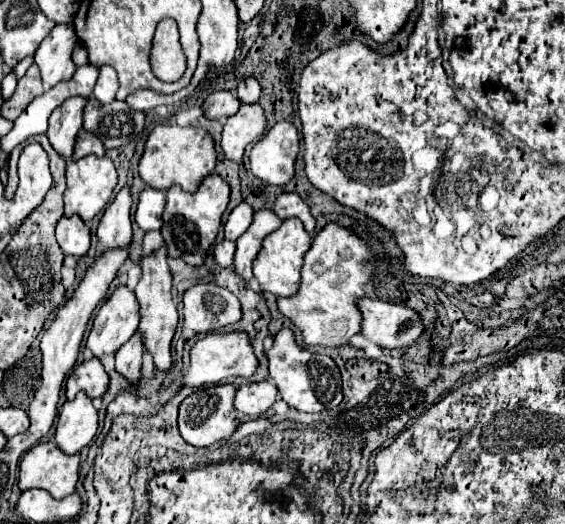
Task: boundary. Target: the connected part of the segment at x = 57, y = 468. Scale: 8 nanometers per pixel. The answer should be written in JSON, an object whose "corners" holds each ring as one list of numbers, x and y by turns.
{"corners":[[53,441,37,443,25,453,19,467,21,491,45,489,55,499,63,499,75,491,79,479,79,457,69,457,57,449]]}

